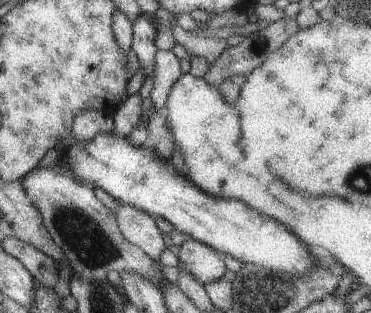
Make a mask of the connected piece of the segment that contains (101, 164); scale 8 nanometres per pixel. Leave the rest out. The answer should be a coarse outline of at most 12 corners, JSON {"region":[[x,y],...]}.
{"region":[[113,131],[73,139],[64,165],[121,204],[293,277],[311,251],[241,201],[209,197]]}

